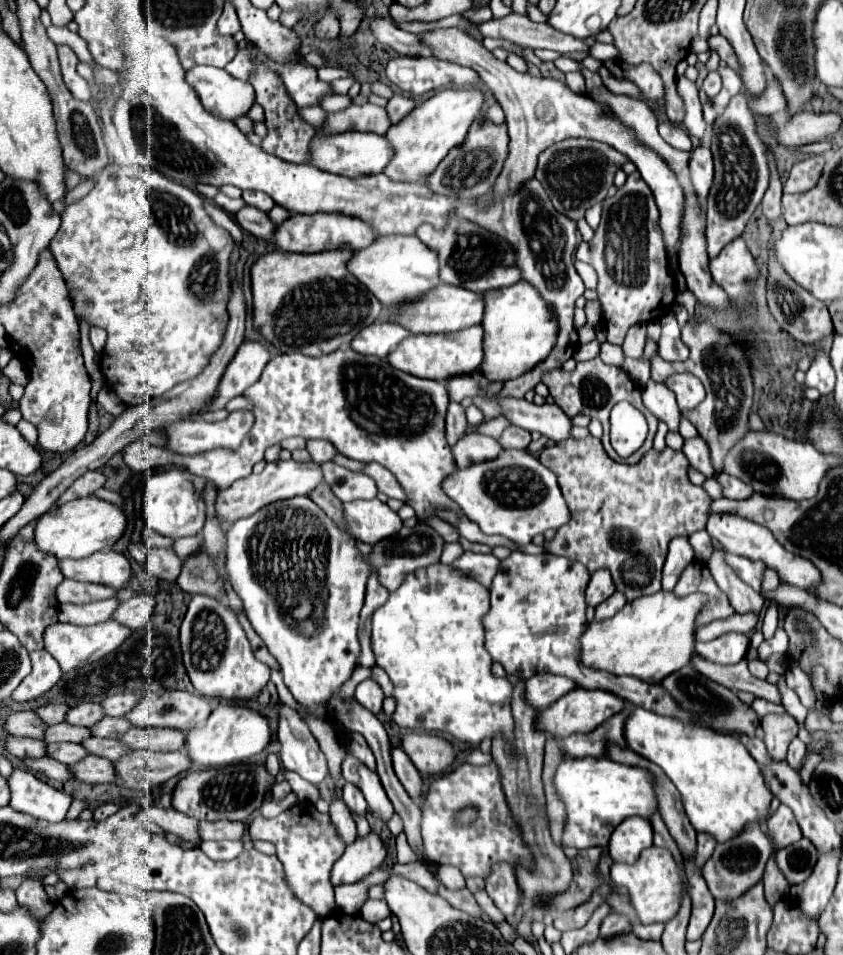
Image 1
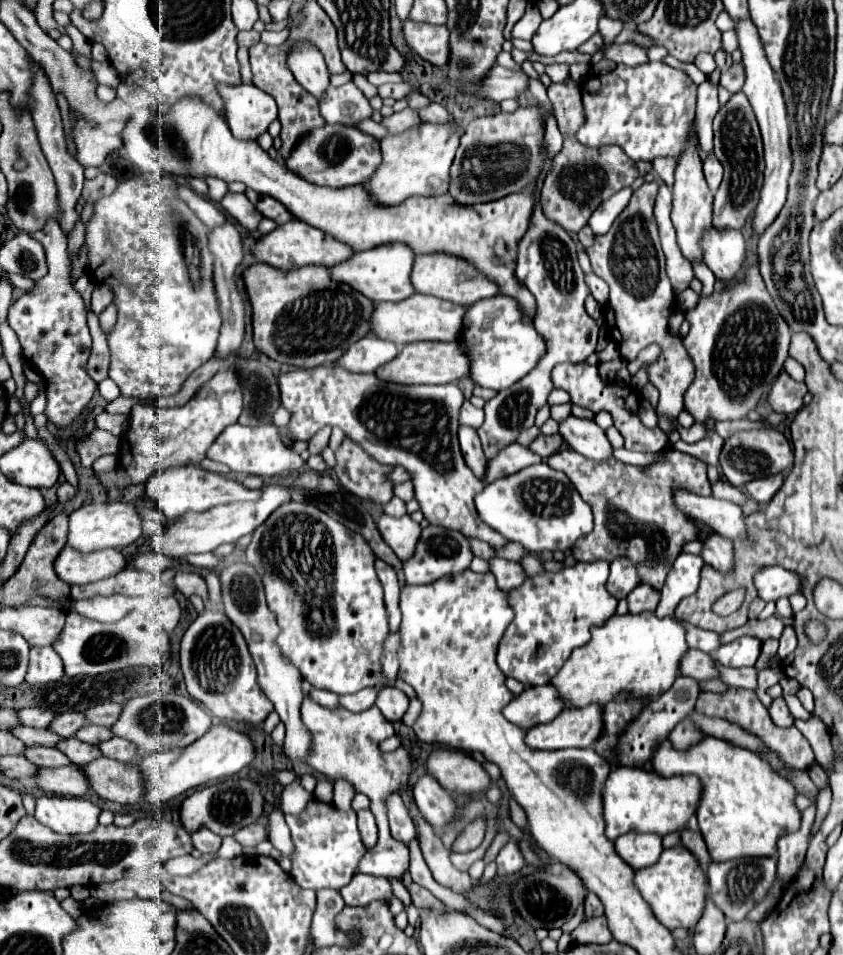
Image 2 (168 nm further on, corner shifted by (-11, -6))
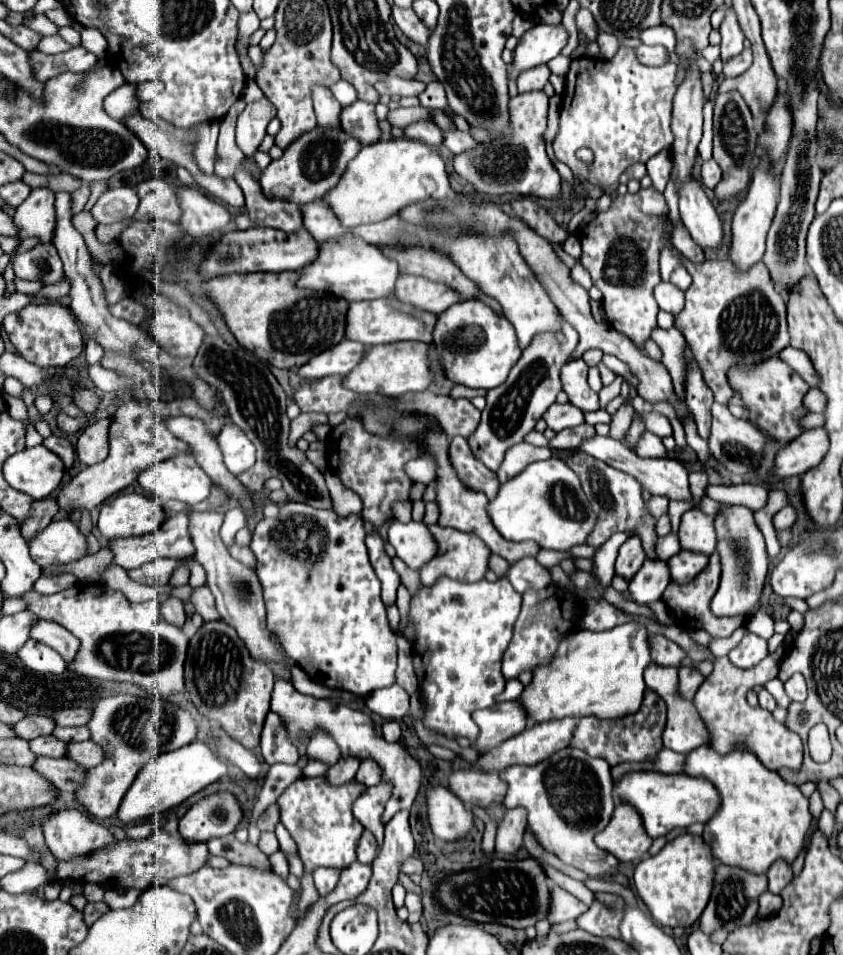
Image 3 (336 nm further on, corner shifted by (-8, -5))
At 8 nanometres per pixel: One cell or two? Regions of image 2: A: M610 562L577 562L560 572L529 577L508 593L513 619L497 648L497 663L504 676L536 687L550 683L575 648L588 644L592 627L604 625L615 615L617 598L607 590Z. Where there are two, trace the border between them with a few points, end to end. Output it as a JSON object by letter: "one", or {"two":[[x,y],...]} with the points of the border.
{"A":"one"}

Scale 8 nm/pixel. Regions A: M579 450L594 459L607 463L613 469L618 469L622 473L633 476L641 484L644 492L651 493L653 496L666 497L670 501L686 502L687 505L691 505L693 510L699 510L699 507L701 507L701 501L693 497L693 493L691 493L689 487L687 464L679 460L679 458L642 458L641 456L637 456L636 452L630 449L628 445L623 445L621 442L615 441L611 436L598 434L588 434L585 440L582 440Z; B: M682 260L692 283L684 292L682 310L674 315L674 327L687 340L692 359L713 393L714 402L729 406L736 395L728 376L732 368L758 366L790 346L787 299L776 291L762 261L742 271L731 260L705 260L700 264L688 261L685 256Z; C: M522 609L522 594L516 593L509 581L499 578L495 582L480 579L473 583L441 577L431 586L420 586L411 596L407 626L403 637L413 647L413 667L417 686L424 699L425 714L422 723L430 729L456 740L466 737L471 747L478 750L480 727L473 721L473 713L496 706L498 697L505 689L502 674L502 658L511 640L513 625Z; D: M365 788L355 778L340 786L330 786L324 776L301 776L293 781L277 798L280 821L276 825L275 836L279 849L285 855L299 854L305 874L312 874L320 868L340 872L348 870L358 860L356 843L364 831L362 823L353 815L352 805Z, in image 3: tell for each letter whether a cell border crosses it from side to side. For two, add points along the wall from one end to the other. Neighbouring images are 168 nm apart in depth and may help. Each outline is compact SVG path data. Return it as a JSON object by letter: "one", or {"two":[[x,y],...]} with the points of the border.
{"A":"one","B":"one","C":"one","D":{"two":[[280,820],[296,844],[296,850],[299,853]]}}

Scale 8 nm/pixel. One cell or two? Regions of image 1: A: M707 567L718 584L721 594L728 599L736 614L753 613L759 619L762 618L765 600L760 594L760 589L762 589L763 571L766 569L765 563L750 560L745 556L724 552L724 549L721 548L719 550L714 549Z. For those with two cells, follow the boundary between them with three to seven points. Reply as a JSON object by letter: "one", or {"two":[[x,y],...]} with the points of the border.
{"A":{"two":[[724,552],[723,560],[743,581],[759,592]]}}

